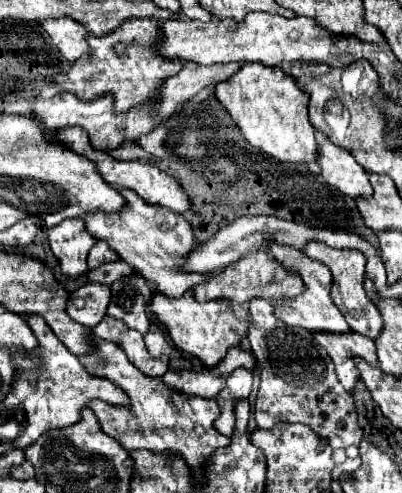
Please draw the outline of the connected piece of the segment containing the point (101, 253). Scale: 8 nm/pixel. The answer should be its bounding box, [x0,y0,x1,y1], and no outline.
[89,241,119,269]

